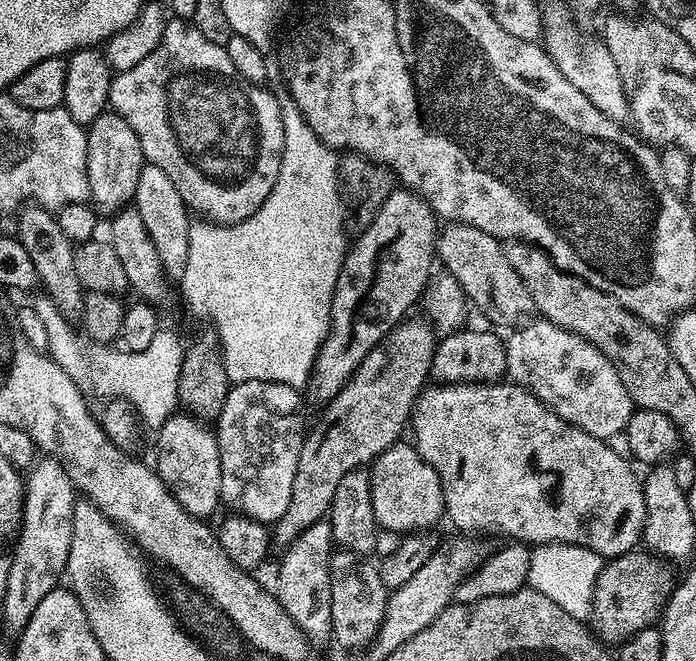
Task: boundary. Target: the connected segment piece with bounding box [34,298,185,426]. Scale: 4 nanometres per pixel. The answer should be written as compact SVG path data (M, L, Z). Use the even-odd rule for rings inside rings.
M41 298L40 301L35 301L34 307L38 318L42 318L42 326L46 326L47 355L51 356L55 364L62 366L62 370L66 370L66 374L70 374L72 381L80 385L81 389L88 390L88 387L92 387L92 392L96 396L123 398L130 401L145 425L159 426L165 424L169 416L177 411L180 402L178 398L178 374L182 374L185 345L180 344L179 338L174 333L162 330L158 334L154 334L150 346L146 346L146 350L141 352L129 352L116 346L96 346L91 349L92 353L88 353L84 349L85 341L81 339L78 332L78 337L76 337L76 332L72 329L74 328L73 325L59 313L54 302L47 298Z

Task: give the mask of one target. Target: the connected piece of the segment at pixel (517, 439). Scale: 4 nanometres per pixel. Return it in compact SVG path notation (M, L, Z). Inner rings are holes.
M497 382L494 384L440 384L425 387L412 408L410 432L416 435L414 445L420 452L421 458L437 471L444 491L444 511L447 519L464 534L475 533L475 528L484 532L497 532L500 536L508 536L509 541L535 546L538 544L577 544L594 550L605 558L621 556L633 551L641 543L644 534L644 519L647 518L647 504L644 501L644 485L641 477L636 477L633 465L627 459L623 460L611 447L607 440L599 440L586 434L573 424L567 424L547 404L543 404L534 393L520 385L511 382Z

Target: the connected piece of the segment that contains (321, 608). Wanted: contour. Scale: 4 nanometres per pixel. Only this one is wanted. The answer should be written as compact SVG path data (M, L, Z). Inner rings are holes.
M321 519L303 530L292 544L283 549L280 573L276 576L274 595L276 601L294 618L294 622L309 641L328 640L331 626L331 570L329 564L334 553L332 528L327 519Z

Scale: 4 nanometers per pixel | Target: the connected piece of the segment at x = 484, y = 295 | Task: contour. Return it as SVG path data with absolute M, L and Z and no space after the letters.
M445 223L438 232L436 255L439 263L448 267L445 268L447 273L460 283L471 307L475 311L477 308L490 323L505 324L508 330L512 330L533 315L532 299L522 278L518 278L514 266L508 261L501 241L490 234L474 226Z

